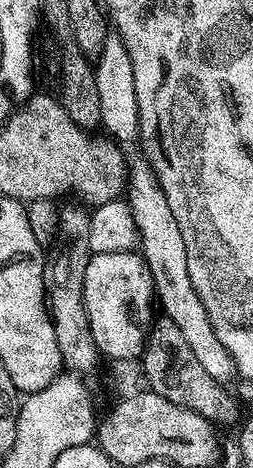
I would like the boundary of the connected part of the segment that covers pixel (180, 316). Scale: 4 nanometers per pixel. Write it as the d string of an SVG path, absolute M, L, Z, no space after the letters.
M147 161L136 163L129 172L129 183L126 188L126 202L134 213L134 221L140 233L139 254L144 257L144 264L152 274L154 299L163 314L174 325L178 325L182 337L198 357L206 373L215 379L223 380L224 375L236 375L236 366L232 364L228 350L214 333L210 319L198 293L194 289L194 281L190 281L190 265L186 265L186 245L182 242L182 229L178 229L178 221L174 213L170 213L170 201L166 201L166 193L162 193L162 185L152 172L152 165Z

